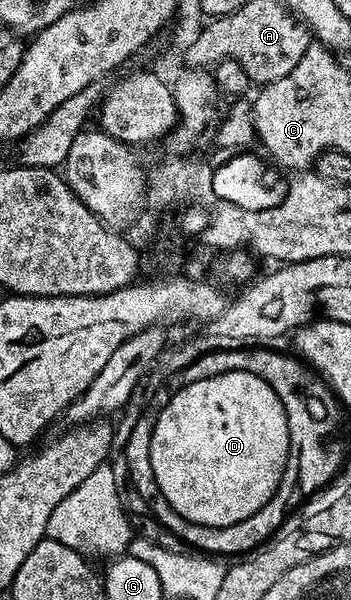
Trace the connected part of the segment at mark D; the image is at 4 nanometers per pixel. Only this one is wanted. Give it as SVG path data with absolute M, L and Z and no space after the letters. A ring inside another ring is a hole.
M233 371L225 375L213 375L209 379L197 379L197 383L189 383L170 395L172 397L168 399L167 406L160 411L159 418L151 429L151 473L155 476L156 487L159 488L158 496L171 504L173 511L177 511L185 519L209 527L229 527L229 523L241 523L241 519L249 519L249 515L261 511L261 507L265 507L267 500L275 494L275 488L283 477L289 451L289 427L285 419L285 407L281 399L277 399L273 387L269 387L269 383L265 383L265 379L257 375Z

